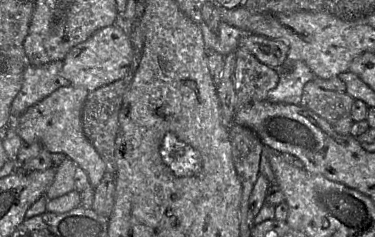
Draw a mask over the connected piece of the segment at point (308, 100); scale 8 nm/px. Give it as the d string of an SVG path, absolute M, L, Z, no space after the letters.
M308 81L303 87L299 105L332 124L339 118L350 115L353 102L354 99L346 92L323 90Z

